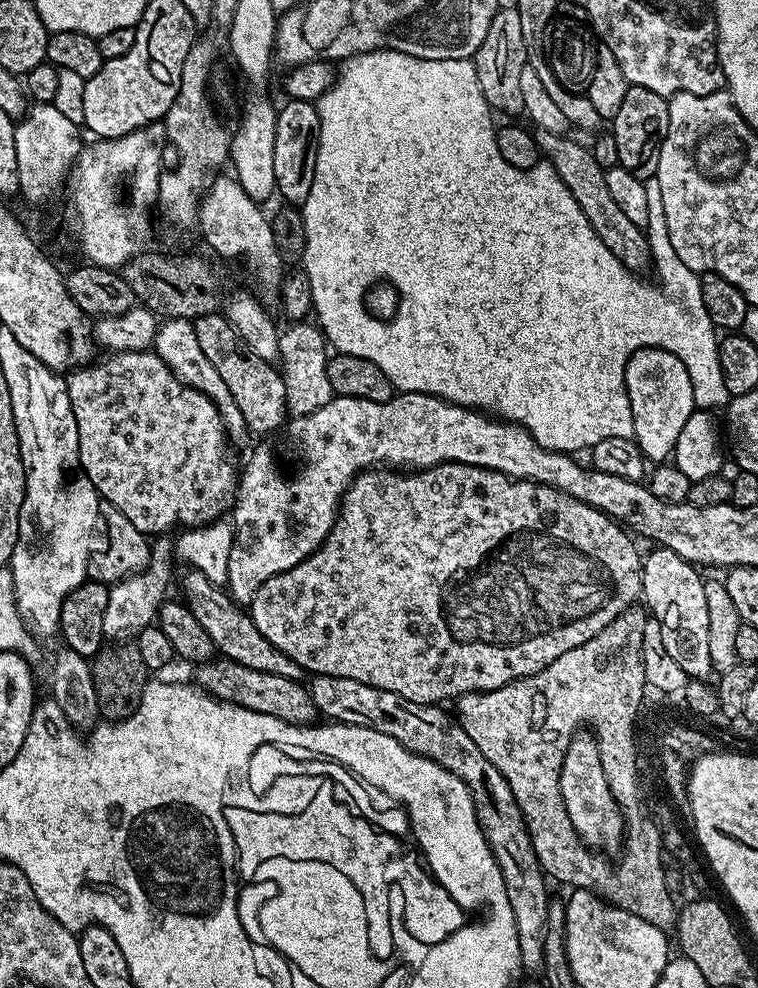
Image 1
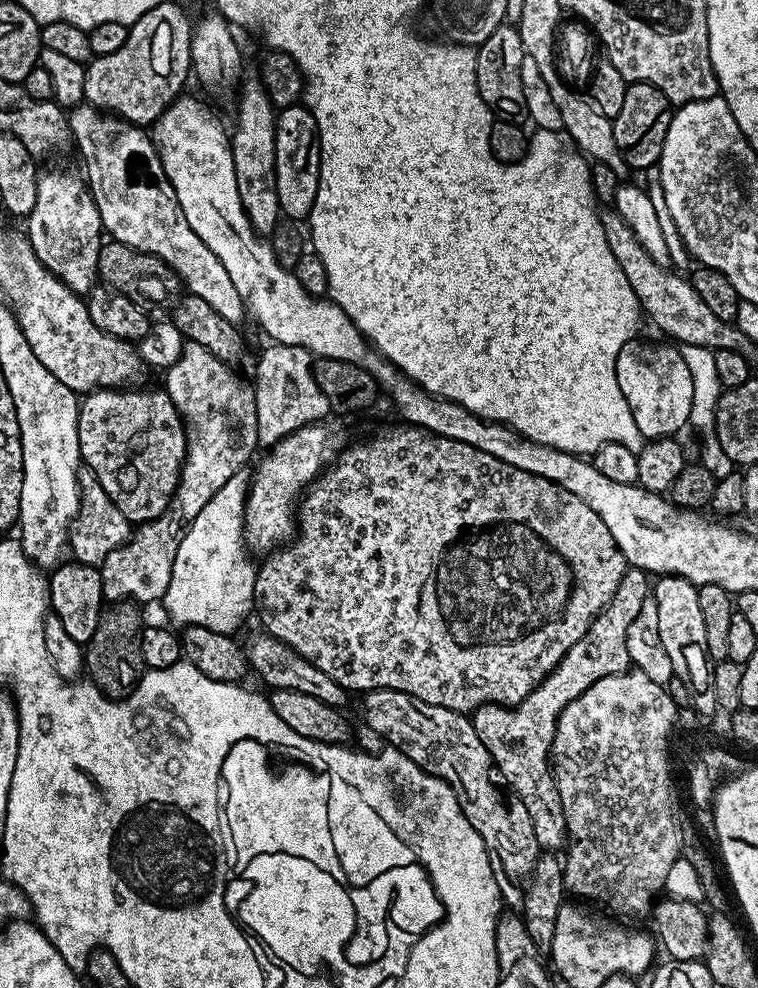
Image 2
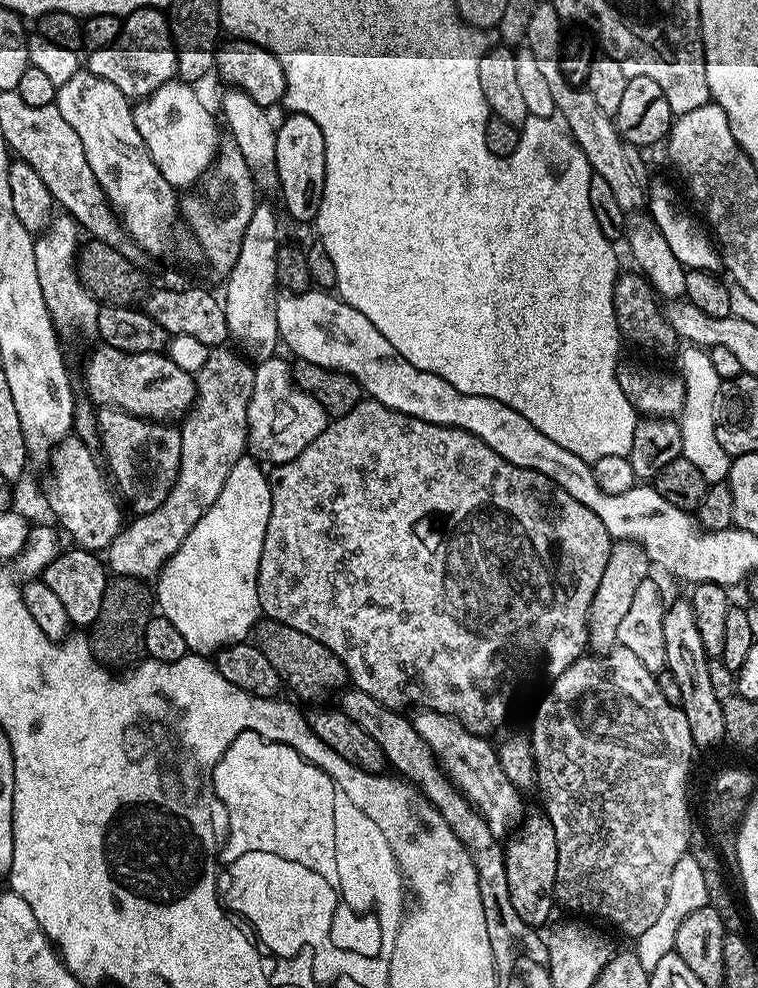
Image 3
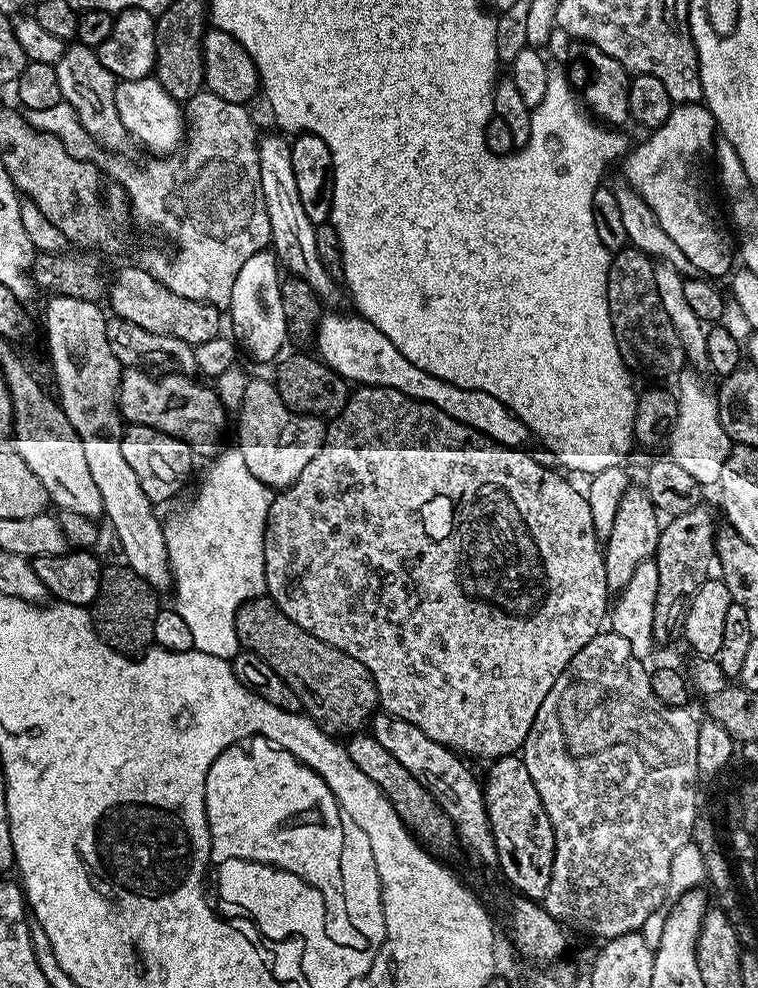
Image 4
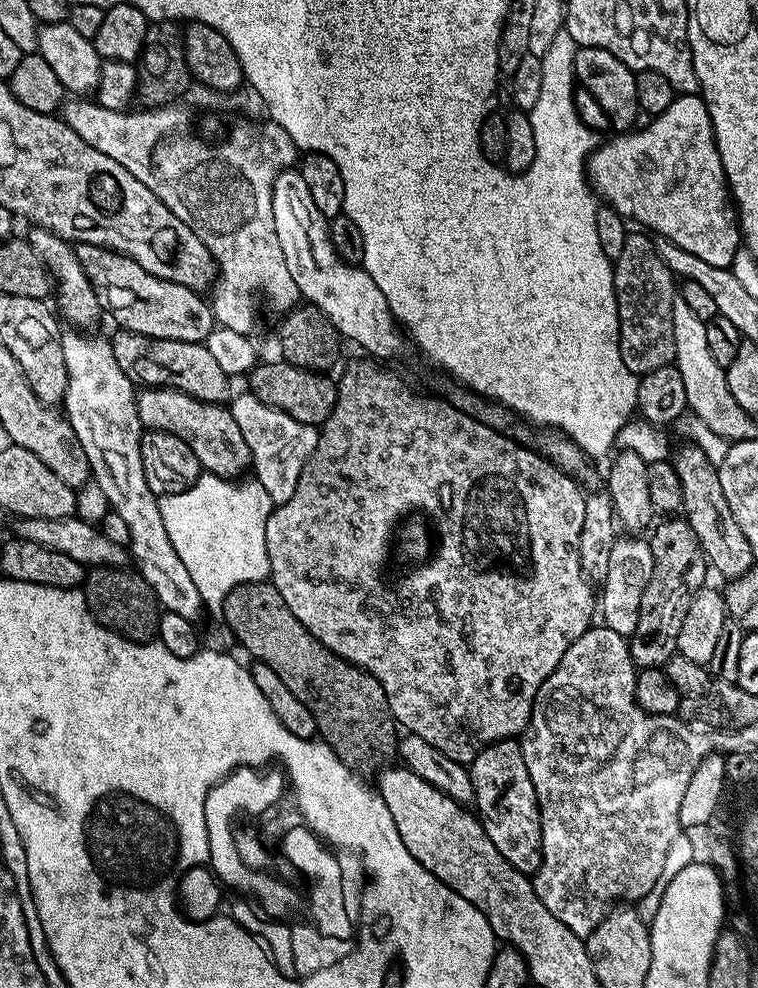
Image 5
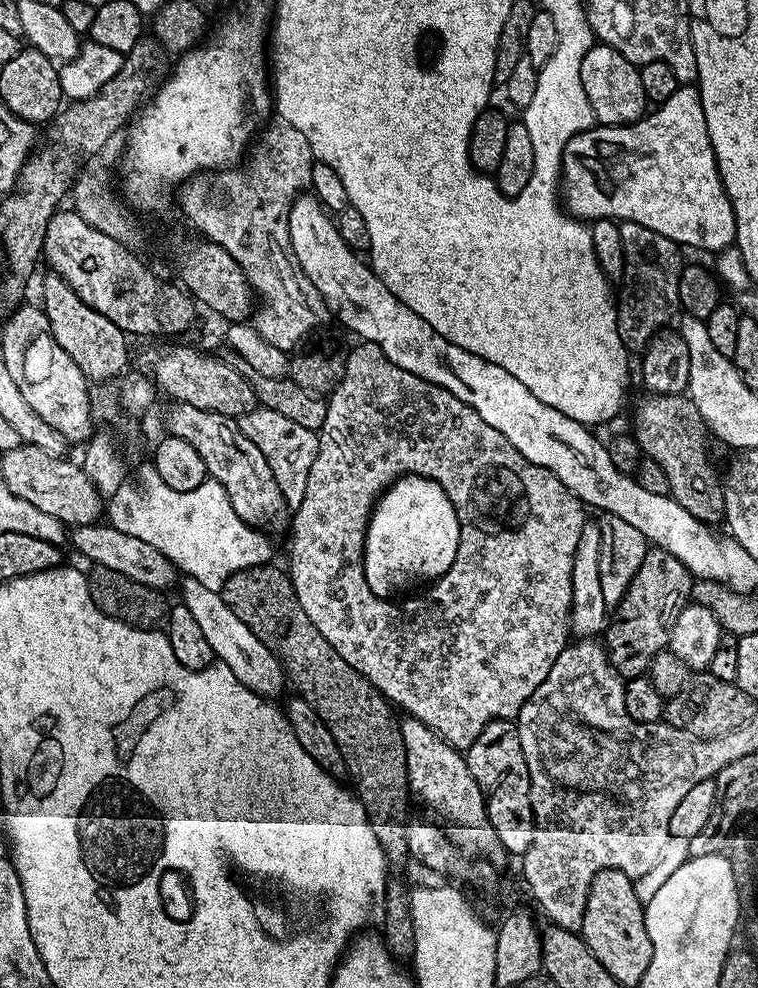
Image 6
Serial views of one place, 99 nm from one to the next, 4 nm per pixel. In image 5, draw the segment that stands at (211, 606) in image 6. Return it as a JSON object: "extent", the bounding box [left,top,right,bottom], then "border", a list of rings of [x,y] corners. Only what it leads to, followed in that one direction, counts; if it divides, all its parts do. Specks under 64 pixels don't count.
{"extent":[60,330,204,620],"border":[[[68,330],[60,338],[62,358],[66,358],[66,378],[68,379],[62,405],[63,415],[68,417],[82,450],[86,450],[91,479],[96,480],[98,486],[102,488],[114,516],[116,512],[117,518],[124,523],[124,528],[128,531],[126,544],[130,549],[135,571],[139,572],[140,577],[154,590],[163,611],[182,614],[182,618],[192,620],[199,612],[202,612],[204,603],[198,594],[198,586],[194,586],[194,581],[191,580],[186,566],[182,566],[182,558],[178,558],[178,550],[170,546],[166,526],[162,526],[160,501],[146,482],[140,453],[142,425],[138,418],[138,406],[136,405],[137,389],[132,389],[135,388],[134,381],[126,374],[122,374],[122,366],[118,366],[117,360],[114,359],[111,343],[105,337],[103,340],[100,336],[88,335],[92,334],[84,330]]]}

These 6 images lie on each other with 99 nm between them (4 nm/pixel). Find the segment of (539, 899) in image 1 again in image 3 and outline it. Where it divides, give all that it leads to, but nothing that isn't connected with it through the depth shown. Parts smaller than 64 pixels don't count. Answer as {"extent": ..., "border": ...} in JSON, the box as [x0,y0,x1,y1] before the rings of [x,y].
{"extent":[411,708,526,838],"border":[[[429,708],[415,714],[417,716],[413,715],[411,722],[417,728],[418,734],[430,746],[457,792],[476,808],[493,834],[504,838],[519,828],[526,815],[524,804],[520,801],[522,792],[513,786],[510,778],[506,778],[506,770],[502,770],[502,762],[498,759],[497,749],[491,744],[491,739],[476,735],[466,726],[462,726],[462,722],[458,722],[454,716],[447,716]]]}

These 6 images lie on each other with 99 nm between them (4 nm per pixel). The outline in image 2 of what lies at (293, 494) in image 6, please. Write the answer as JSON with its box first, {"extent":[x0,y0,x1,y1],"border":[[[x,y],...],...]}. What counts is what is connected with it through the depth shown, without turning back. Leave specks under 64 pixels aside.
{"extent":[256,342,329,446],"border":[[[275,342],[260,356],[256,364],[256,409],[258,410],[258,438],[260,444],[271,446],[282,438],[294,434],[294,430],[302,430],[307,424],[319,424],[329,415],[326,394],[318,390],[318,382],[314,382],[312,373],[312,353],[302,346],[286,346]]]}

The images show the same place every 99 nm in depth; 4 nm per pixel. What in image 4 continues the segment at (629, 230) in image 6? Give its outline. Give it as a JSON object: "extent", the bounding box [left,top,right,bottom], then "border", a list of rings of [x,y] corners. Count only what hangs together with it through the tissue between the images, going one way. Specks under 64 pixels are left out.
{"extent":[608,246,686,377],"border":[[[625,246],[612,256],[612,265],[608,267],[608,309],[610,322],[614,330],[614,338],[618,342],[618,350],[624,359],[624,365],[633,373],[645,372],[648,376],[679,377],[686,368],[684,347],[678,338],[678,330],[674,330],[674,322],[670,322],[670,314],[662,306],[662,298],[658,298],[658,286],[654,283],[656,264],[652,257],[639,252],[636,248]]]}

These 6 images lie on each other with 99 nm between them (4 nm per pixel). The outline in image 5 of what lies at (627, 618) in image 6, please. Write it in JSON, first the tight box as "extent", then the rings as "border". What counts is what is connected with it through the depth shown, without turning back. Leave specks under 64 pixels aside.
{"extent":[628,518,710,669],"border":[[[664,518],[660,525],[657,523],[656,533],[650,536],[654,574],[650,574],[646,594],[642,594],[635,634],[628,640],[632,662],[639,669],[662,668],[677,653],[678,635],[686,618],[686,610],[690,610],[694,594],[705,587],[707,580],[704,579],[710,573],[710,565],[704,559],[704,552],[688,521],[683,518],[672,519],[676,518]]]}

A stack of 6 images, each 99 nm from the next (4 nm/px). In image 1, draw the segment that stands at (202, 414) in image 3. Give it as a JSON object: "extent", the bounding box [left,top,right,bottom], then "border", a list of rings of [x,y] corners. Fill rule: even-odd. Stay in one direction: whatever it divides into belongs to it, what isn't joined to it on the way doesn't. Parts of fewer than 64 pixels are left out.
{"extent":[103,322,250,639],"border":[[[168,322],[161,323],[156,330],[154,351],[157,356],[162,358],[162,362],[166,362],[166,366],[180,383],[185,384],[187,388],[193,388],[206,394],[206,398],[210,398],[210,402],[214,402],[214,406],[220,411],[229,441],[249,439],[250,433],[246,418],[242,418],[242,410],[238,410],[238,402],[234,402],[230,389],[226,386],[226,382],[222,382],[218,370],[214,370],[210,358],[206,358],[206,354],[202,354],[202,346],[198,346],[195,327],[173,326]],[[168,538],[151,545],[147,568],[133,572],[122,580],[117,580],[108,589],[106,614],[103,619],[103,632],[107,639],[128,638],[149,627],[157,619],[161,604],[165,603],[168,583],[172,580],[172,560],[174,561],[174,544]]]}

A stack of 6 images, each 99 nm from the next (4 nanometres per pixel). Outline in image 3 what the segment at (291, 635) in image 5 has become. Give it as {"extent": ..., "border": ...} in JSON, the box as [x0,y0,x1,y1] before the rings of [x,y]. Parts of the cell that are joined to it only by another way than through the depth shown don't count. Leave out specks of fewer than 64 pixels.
{"extent":[254,618,349,702],"border":[[[267,618],[259,621],[254,632],[254,643],[266,654],[270,666],[278,670],[281,681],[288,684],[304,700],[324,702],[328,695],[339,693],[349,683],[348,671],[344,664],[322,642],[310,638],[310,634],[302,634],[302,630],[294,630],[294,626],[286,626],[277,620]]]}

